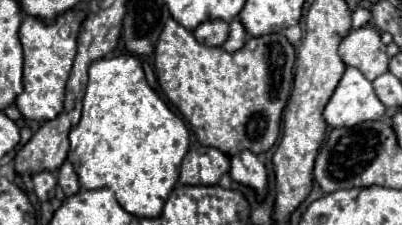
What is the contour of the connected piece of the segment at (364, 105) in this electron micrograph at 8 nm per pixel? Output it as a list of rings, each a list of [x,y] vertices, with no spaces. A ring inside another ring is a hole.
[[[353,66],[345,68],[341,82],[323,110],[323,118],[331,128],[351,128],[367,120],[379,120],[383,114],[385,106],[371,82]]]

